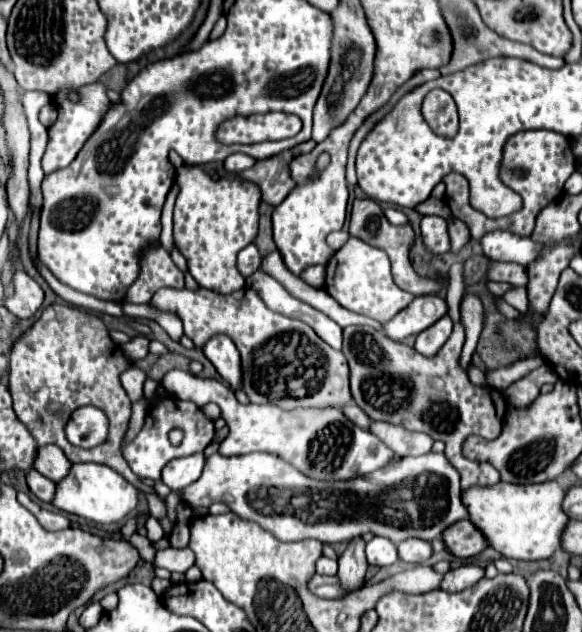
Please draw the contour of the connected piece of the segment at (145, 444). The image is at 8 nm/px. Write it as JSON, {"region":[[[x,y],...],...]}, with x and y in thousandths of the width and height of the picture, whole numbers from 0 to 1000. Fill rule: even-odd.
{"region":[[[285,627],[282,633],[275,633],[271,639],[261,639],[254,646],[247,677],[241,680],[241,687],[234,690],[230,699],[210,706],[210,718],[234,753],[258,756],[268,763],[268,759],[275,759],[275,744],[292,728],[309,725],[309,722],[323,722],[323,718],[337,718],[337,715],[351,715],[351,709],[364,699],[364,693],[368,693],[368,671],[333,636]],[[296,677],[309,677],[316,684],[316,693],[306,706],[296,706],[289,696],[289,684]]]}

